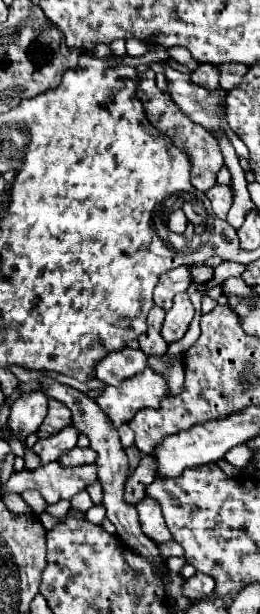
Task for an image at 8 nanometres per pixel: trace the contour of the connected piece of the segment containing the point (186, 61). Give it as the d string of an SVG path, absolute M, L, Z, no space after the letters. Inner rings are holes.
M174 47L174 49L168 49L170 51L170 55L172 55L172 59L174 61L178 61L180 65L186 65L188 69L196 69L200 63L196 63L194 61L194 57L190 57L190 52L187 49L178 49L178 47Z

